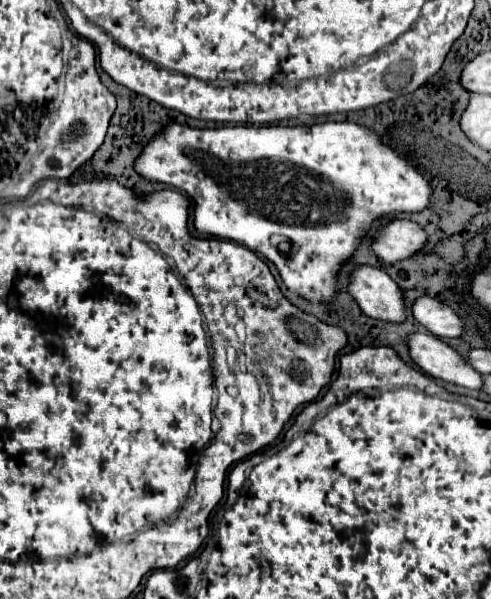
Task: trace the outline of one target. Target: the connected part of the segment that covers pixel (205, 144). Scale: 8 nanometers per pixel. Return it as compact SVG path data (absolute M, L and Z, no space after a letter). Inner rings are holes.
M322 123L322 125L307 126L286 126L286 125L234 125L224 126L220 129L190 129L190 127L182 127L182 125L170 125L166 127L154 141L148 143L148 147L144 149L142 157L138 157L136 161L136 171L150 179L150 181L162 181L166 185L172 185L176 189L182 189L186 191L192 201L194 201L194 225L198 231L202 233L208 233L208 235L214 235L214 237L220 237L220 239L228 239L228 241L236 241L248 249L252 249L254 253L260 253L264 255L268 261L272 261L276 265L276 269L280 271L282 275L282 281L288 289L296 291L298 295L306 297L308 301L330 301L336 293L336 271L340 269L340 263L344 263L358 247L360 239L364 237L364 233L370 229L370 225L374 221L366 221L366 213L370 213L370 207L380 207L378 211L384 213L380 215L378 219L382 217L388 217L392 213L412 213L412 211L420 211L428 205L428 199L430 199L430 185L422 179L422 175L410 167L406 163L406 159L398 157L390 147L382 145L382 141L378 139L378 135L374 135L374 131L362 127L362 125L356 125L356 123ZM274 237L284 237L292 243L292 255L284 255L278 251L278 247L274 245Z

